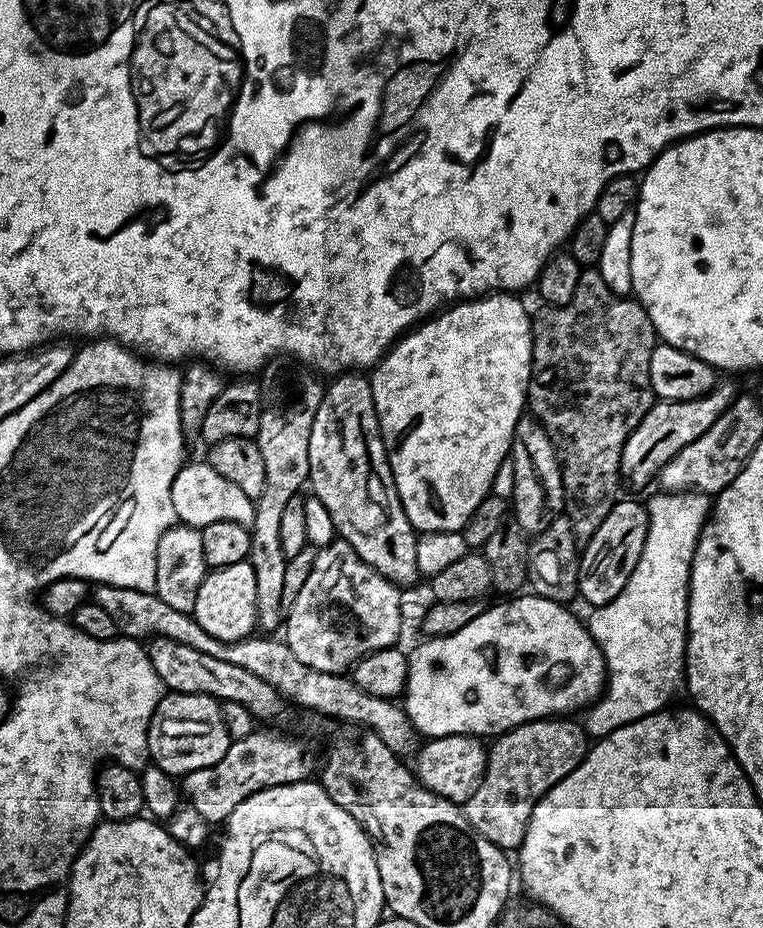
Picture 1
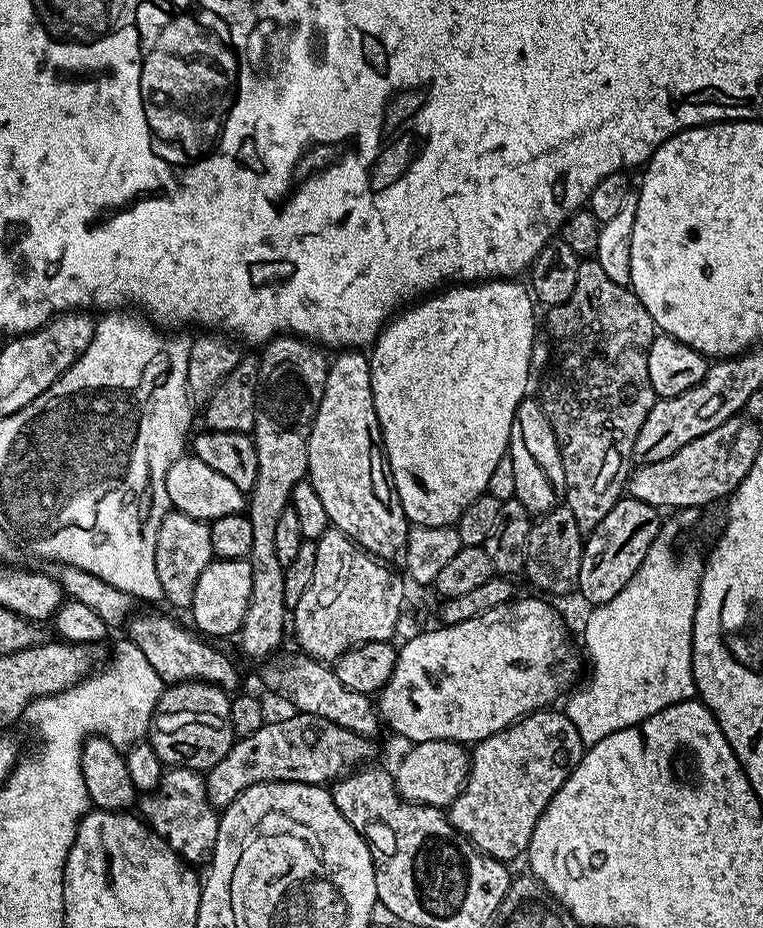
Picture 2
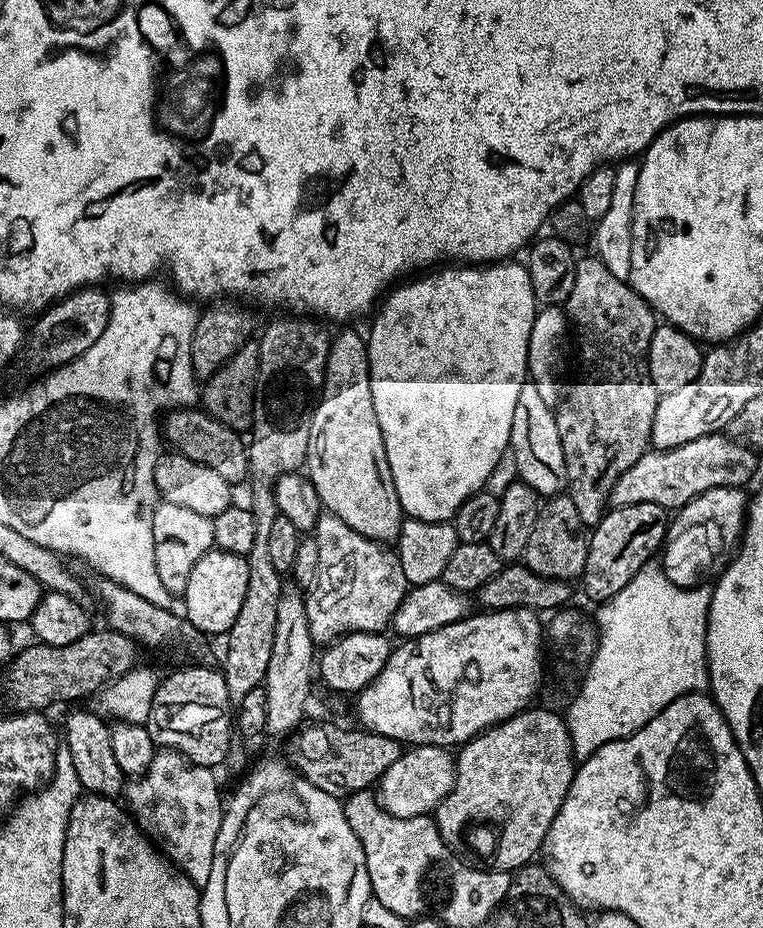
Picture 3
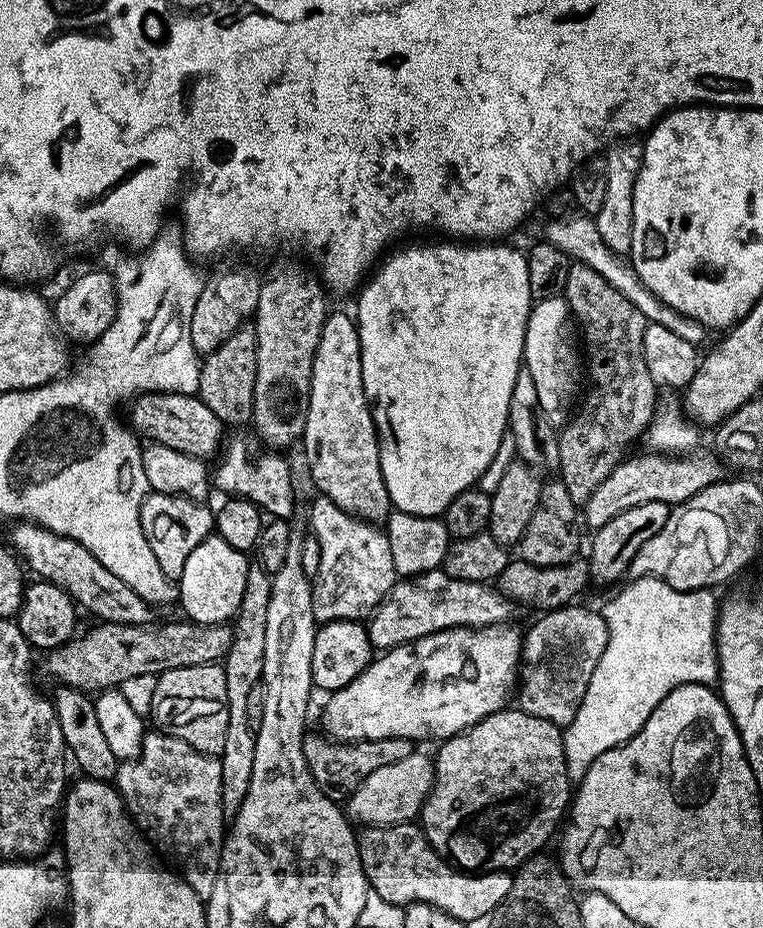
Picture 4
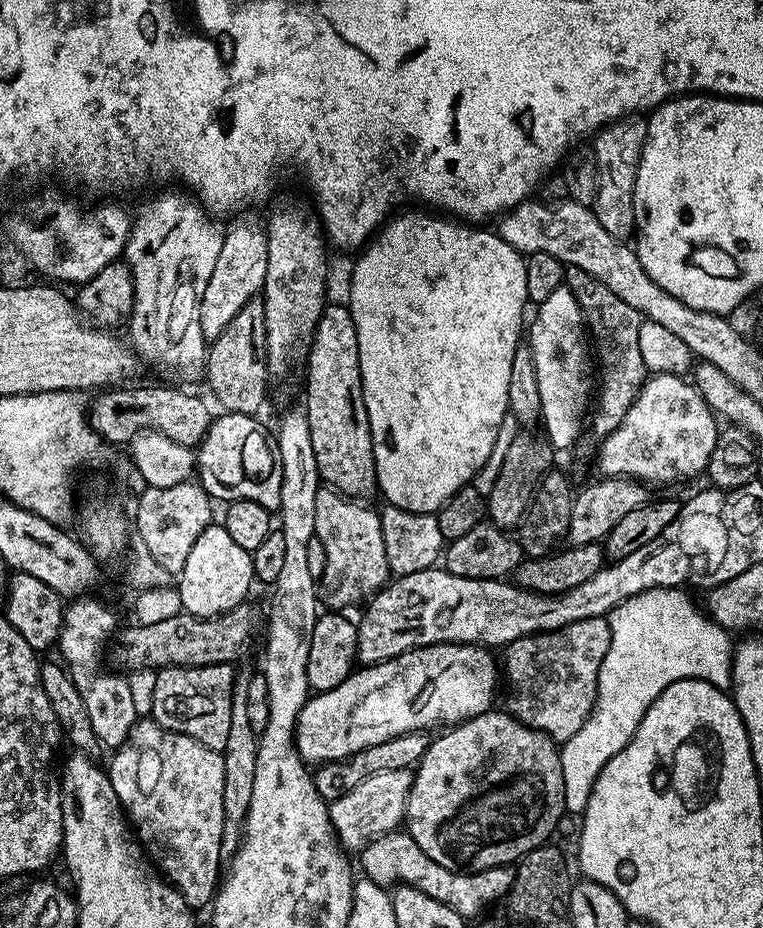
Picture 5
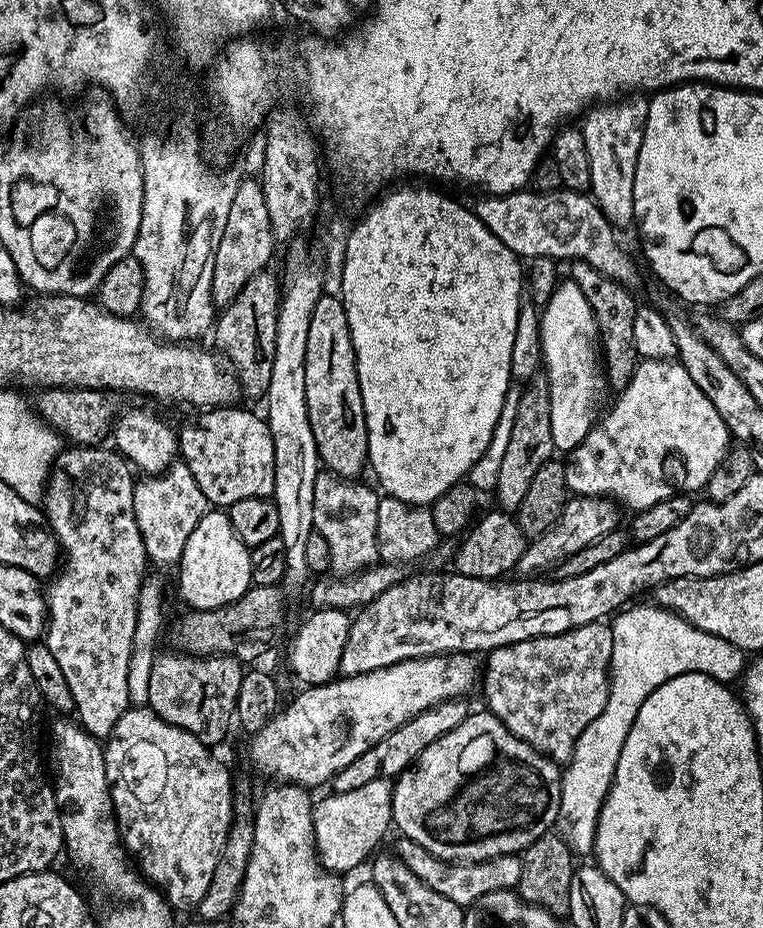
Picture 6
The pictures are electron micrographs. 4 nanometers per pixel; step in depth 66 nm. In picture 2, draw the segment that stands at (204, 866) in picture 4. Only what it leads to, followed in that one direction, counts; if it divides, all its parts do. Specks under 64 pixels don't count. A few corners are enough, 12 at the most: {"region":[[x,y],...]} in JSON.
{"region":[[169,767],[138,812],[187,864],[212,859],[220,818],[204,776]]}

